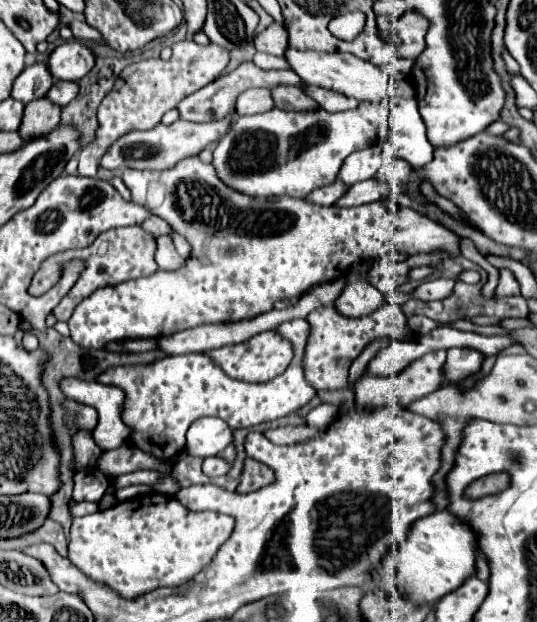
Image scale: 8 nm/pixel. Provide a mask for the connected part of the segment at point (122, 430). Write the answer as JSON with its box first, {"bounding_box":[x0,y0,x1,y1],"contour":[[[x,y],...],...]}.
{"bounding_box":[62,378,132,450],"contour":[[[68,378],[62,380],[62,390],[68,398],[96,408],[98,424],[94,430],[94,440],[102,450],[118,448],[130,440],[132,428],[126,426],[121,419],[125,393],[120,388]]]}

